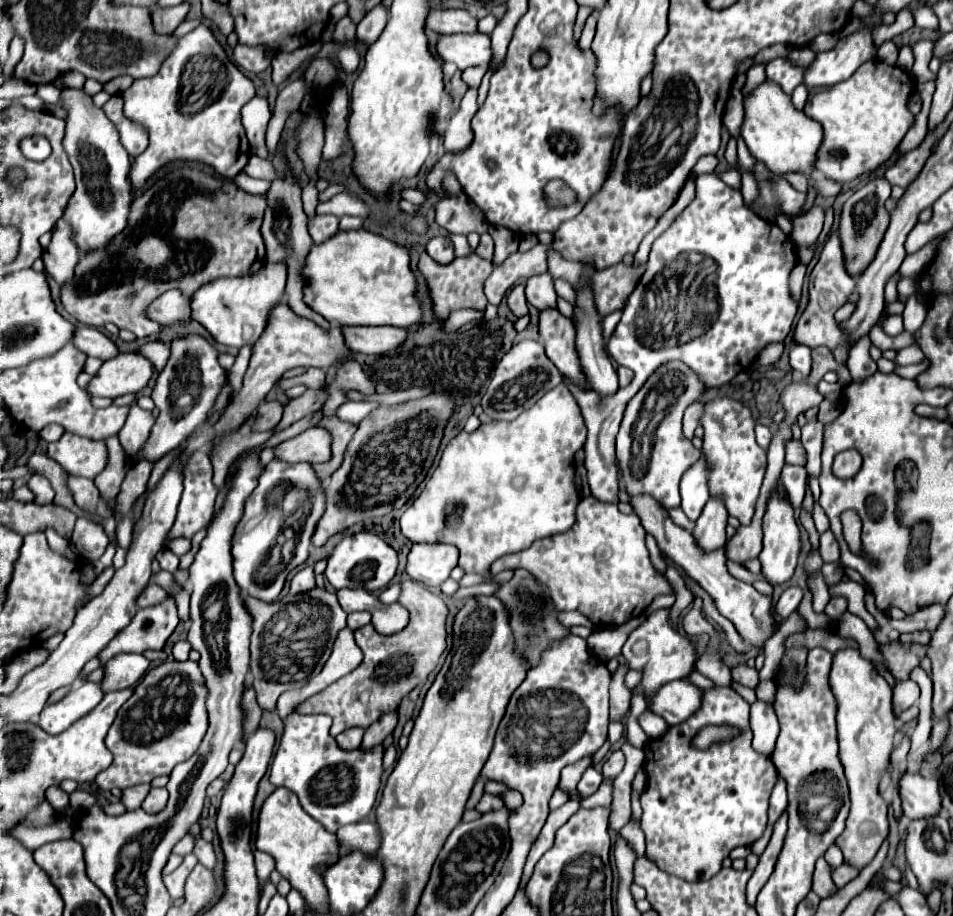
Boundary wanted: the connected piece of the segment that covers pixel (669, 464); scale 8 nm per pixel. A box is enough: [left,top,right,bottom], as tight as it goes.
[616,362,706,510]

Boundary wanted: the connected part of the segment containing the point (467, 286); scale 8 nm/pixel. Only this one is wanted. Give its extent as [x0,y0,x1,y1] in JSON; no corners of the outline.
[418,252,492,318]

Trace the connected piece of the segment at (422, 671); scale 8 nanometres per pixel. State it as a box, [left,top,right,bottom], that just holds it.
[296,580,448,736]

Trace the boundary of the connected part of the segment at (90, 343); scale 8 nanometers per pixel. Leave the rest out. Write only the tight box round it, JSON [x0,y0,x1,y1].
[72,326,118,360]

